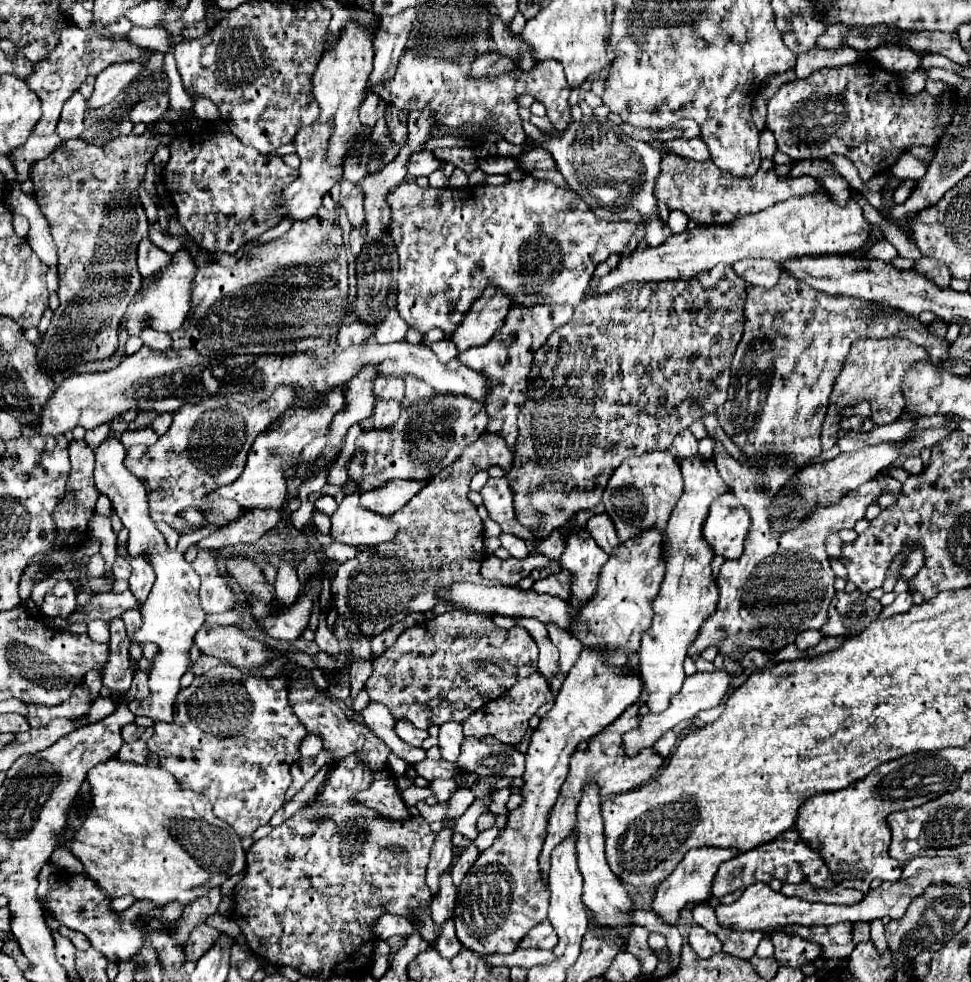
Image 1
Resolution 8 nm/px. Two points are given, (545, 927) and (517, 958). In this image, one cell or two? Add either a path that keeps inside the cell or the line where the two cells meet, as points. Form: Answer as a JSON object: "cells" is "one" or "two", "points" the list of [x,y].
{"cells":"two","points":[[519,947],[525,949],[541,948],[553,951]]}

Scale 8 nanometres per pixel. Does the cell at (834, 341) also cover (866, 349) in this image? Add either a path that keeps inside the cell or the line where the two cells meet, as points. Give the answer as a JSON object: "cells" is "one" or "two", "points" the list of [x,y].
{"cells":"two","points":[[846,359],[846,356],[850,353],[851,347]]}

